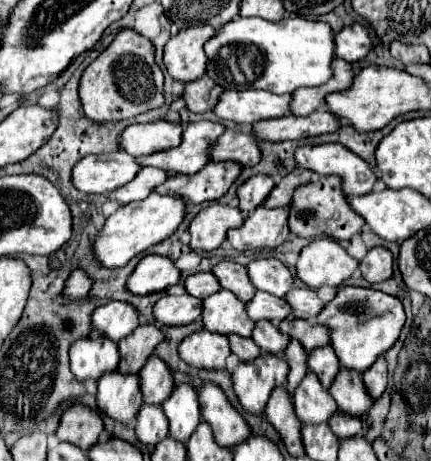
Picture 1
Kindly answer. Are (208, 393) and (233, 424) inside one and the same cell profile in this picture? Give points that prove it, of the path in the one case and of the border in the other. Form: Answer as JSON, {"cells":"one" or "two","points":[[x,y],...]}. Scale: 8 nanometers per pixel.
{"cells":"one","points":[[226,411]]}

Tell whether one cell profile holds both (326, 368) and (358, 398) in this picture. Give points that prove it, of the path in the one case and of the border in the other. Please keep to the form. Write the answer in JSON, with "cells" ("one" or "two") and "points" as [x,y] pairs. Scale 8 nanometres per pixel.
{"cells":"two","points":[[328,390],[332,386],[333,380],[336,378],[337,372],[340,371],[341,368]]}

